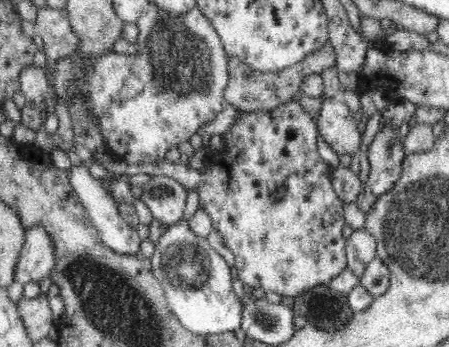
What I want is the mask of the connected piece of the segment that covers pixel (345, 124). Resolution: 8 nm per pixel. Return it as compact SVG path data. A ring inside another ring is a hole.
M339 96L322 97L315 123L318 135L342 162L359 154L361 133L347 104Z

